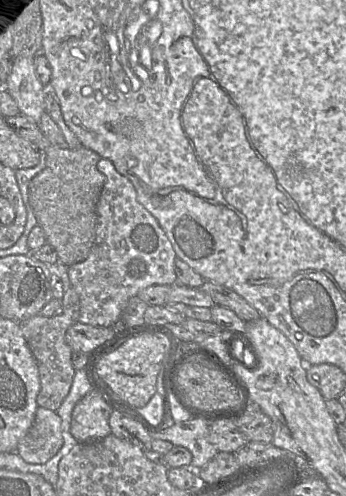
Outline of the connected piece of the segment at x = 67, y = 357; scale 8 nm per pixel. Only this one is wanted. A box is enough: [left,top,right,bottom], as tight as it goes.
[18,286,80,412]

